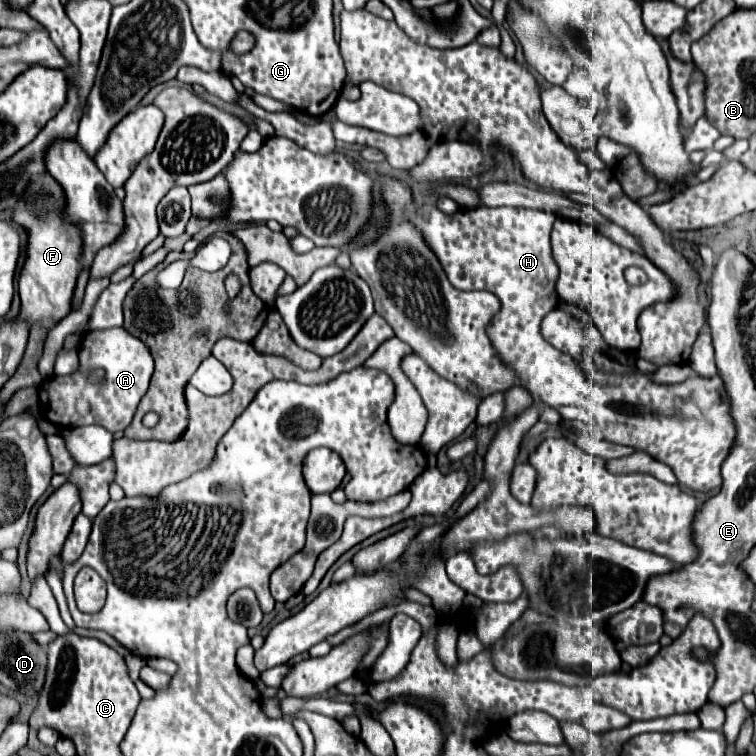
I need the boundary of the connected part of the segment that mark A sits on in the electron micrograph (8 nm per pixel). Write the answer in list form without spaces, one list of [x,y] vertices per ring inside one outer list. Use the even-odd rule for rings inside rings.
[[[125,328],[91,330],[81,340],[79,360],[81,360],[81,366],[77,372],[69,376],[53,376],[41,384],[39,400],[41,400],[43,416],[51,424],[57,424],[57,426],[61,424],[63,428],[99,424],[109,432],[125,430],[131,424],[135,410],[141,398],[145,396],[151,374],[153,374],[153,356],[149,348],[139,338],[131,336]],[[91,368],[101,368],[105,372],[103,382],[95,384],[87,378]],[[81,400],[89,404],[87,414],[81,414],[77,410],[77,404]]]

